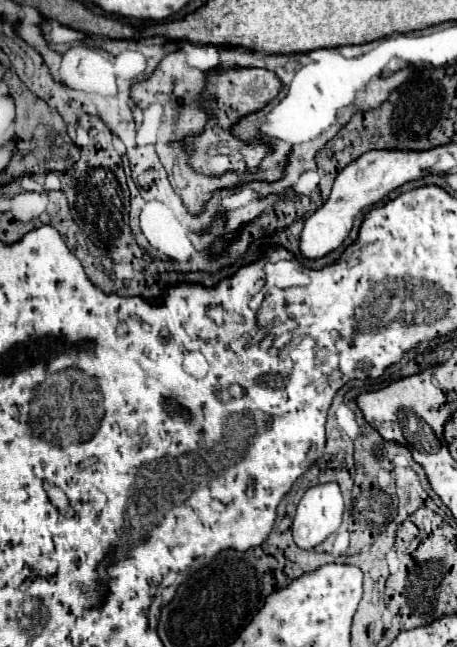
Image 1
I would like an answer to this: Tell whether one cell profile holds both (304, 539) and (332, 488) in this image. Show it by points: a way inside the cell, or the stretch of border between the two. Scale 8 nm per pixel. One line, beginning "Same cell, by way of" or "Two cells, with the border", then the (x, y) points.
Same cell, by way of (305, 540), (327, 524)

